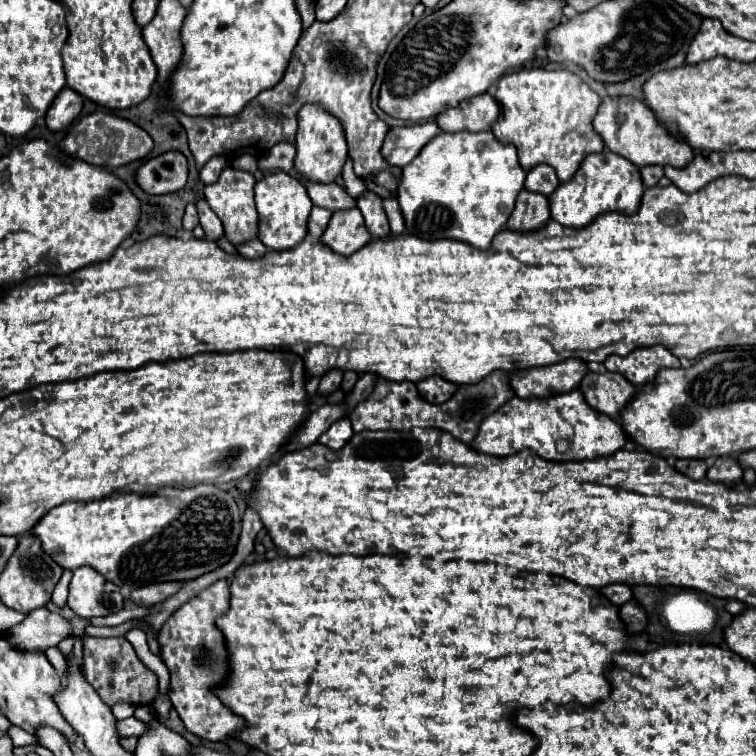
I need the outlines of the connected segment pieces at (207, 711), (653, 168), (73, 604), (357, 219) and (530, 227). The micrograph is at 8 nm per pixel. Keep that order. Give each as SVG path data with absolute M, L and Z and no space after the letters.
M226 579L216 581L194 599L184 603L178 611L168 617L158 633L158 641L162 645L162 659L170 669L170 701L184 721L186 729L208 741L226 741L238 735L246 721L240 715L234 715L228 709L216 691L230 677L230 653L226 649L226 639L222 631L216 627L216 619L222 617L230 609L230 591Z
M648 165L648 167L642 167L640 173L642 173L642 181L644 181L646 187L654 187L654 185L662 179L662 175L664 175L664 171L662 171L660 165Z
M82 567L72 575L68 607L76 615L90 619L98 615L118 613L124 607L124 597L120 589L104 579L98 571L94 571L92 567Z
M358 207L348 209L348 211L336 211L336 213L332 215L330 223L328 223L328 229L326 229L326 231L322 233L322 237L320 237L320 241L322 241L324 245L328 245L332 251L336 251L338 255L352 255L352 253L356 253L358 249L362 249L370 239L372 239L372 237L370 237L370 233L368 233L366 225L364 225L364 217L362 217L362 213L360 213Z
M522 189L516 199L516 209L512 211L506 227L518 233L532 233L536 229L542 229L546 221L550 221L548 197Z

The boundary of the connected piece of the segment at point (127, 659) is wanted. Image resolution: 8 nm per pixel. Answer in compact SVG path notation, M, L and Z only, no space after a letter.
M84 637L84 657L82 669L86 681L100 693L106 705L130 703L130 705L150 705L158 695L158 677L150 671L136 655L132 643L126 637Z

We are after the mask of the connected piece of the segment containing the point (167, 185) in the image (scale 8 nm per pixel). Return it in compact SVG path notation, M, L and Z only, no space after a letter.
M180 151L162 153L160 157L146 161L136 171L138 185L152 195L174 193L186 185L186 179L188 179L188 161Z

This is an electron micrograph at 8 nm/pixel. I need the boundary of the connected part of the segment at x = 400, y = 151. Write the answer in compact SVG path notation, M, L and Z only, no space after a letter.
M434 121L406 125L406 127L392 127L390 133L386 135L382 155L390 165L404 167L420 153L420 149L430 139L434 139L440 133L442 129Z

